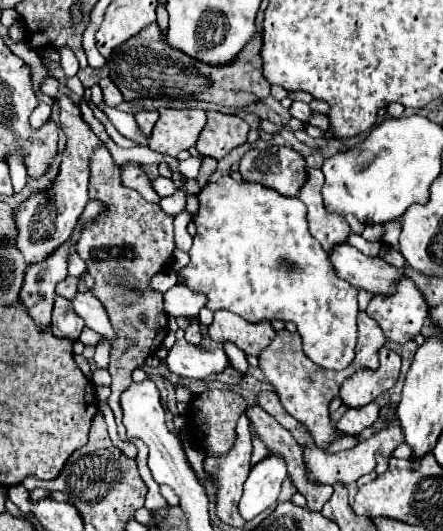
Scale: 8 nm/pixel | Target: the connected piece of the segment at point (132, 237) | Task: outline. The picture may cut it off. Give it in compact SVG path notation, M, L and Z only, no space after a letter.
M100 145L96 153L92 153L90 170L89 200L102 201L107 210L92 221L92 225L84 225L84 233L78 239L78 255L86 261L88 273L96 281L92 293L104 305L116 333L116 343L112 343L110 349L112 393L106 403L116 417L118 435L122 439L128 439L122 425L120 393L132 383L132 369L140 367L144 359L150 357L166 337L162 293L152 291L148 283L156 273L172 265L174 219L166 215L156 203L148 203L138 191L122 185L120 169L114 165L112 156L104 145Z

